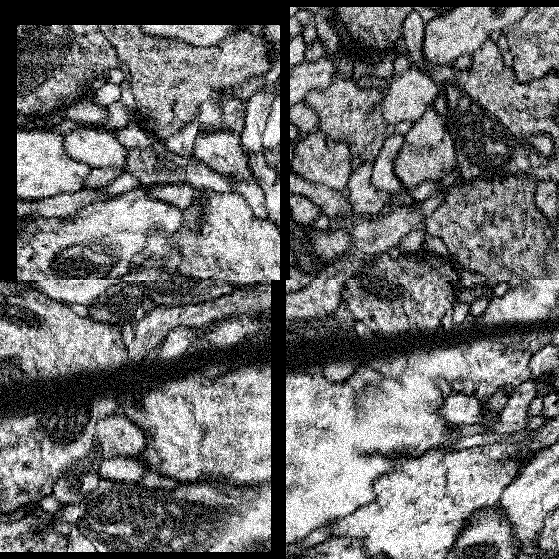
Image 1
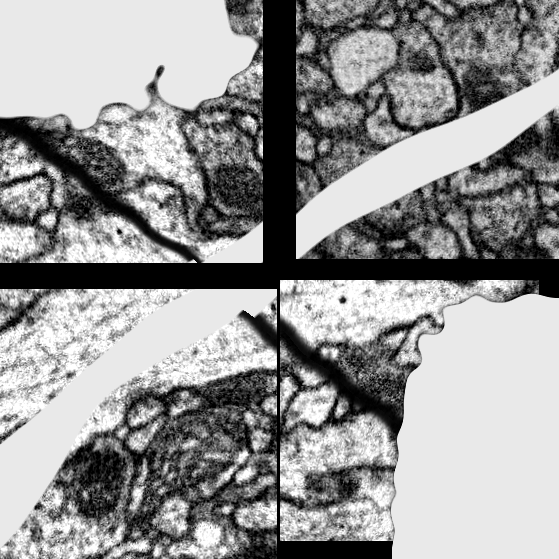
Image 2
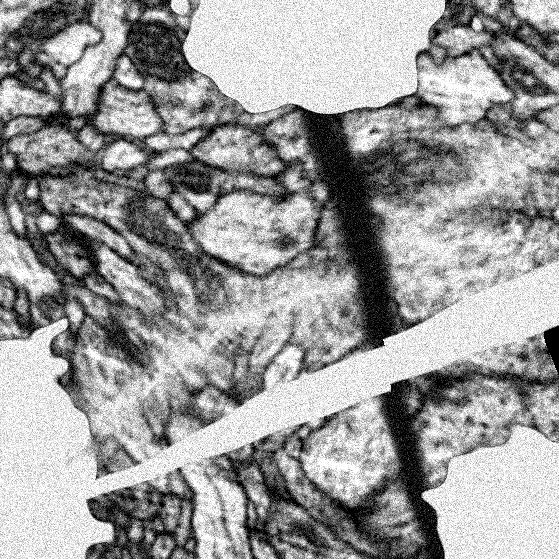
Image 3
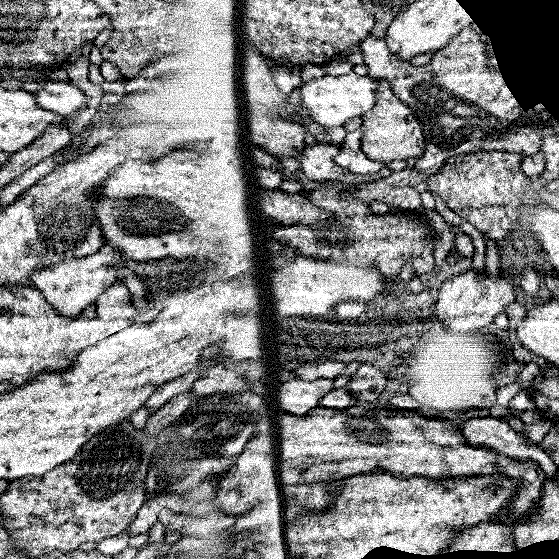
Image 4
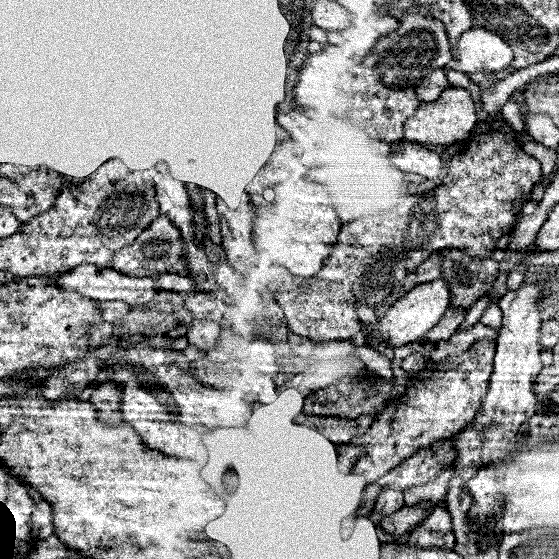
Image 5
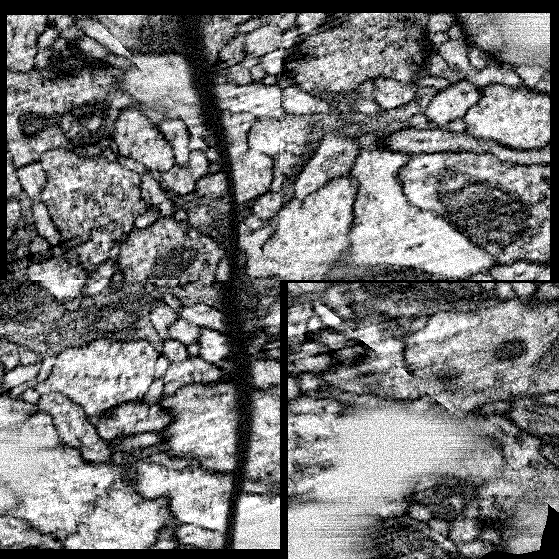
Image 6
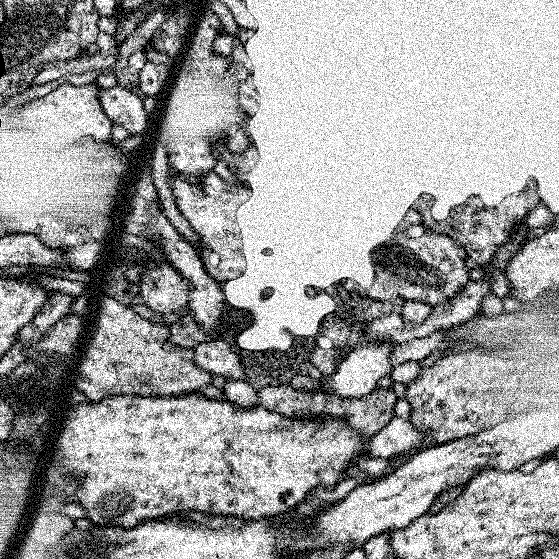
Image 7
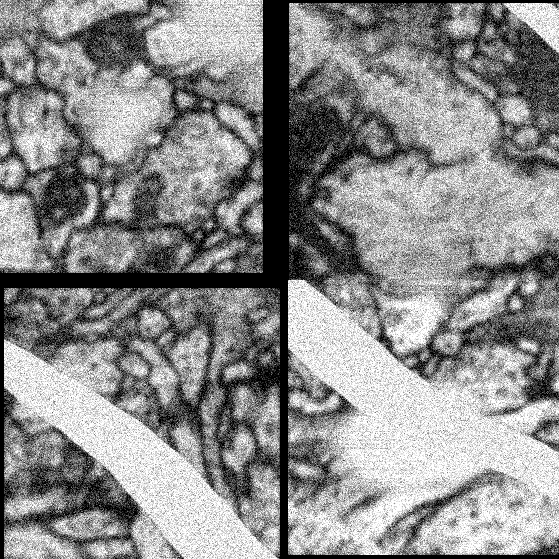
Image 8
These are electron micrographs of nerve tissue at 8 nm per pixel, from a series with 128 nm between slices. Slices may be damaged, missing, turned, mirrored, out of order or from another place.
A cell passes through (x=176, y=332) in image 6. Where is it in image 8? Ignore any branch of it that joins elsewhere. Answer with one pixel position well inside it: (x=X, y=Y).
(x=486, y=305)

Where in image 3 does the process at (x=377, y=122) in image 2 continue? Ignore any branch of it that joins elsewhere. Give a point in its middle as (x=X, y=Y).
(x=125, y=75)

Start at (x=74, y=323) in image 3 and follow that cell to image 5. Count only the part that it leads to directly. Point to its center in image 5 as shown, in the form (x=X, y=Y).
(x=493, y=317)

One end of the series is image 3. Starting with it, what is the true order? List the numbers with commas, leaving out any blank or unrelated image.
3, 5, 8, 7, 6, 1, 4, 2

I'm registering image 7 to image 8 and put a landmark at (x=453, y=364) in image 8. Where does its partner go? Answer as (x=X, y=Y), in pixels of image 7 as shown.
(x=431, y=385)

